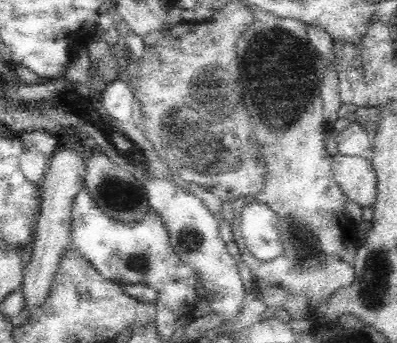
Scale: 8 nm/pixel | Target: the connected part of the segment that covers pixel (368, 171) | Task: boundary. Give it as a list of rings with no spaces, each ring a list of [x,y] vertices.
[[[336,154],[332,159],[333,177],[342,193],[362,208],[372,206],[377,196],[377,178],[367,157]]]

